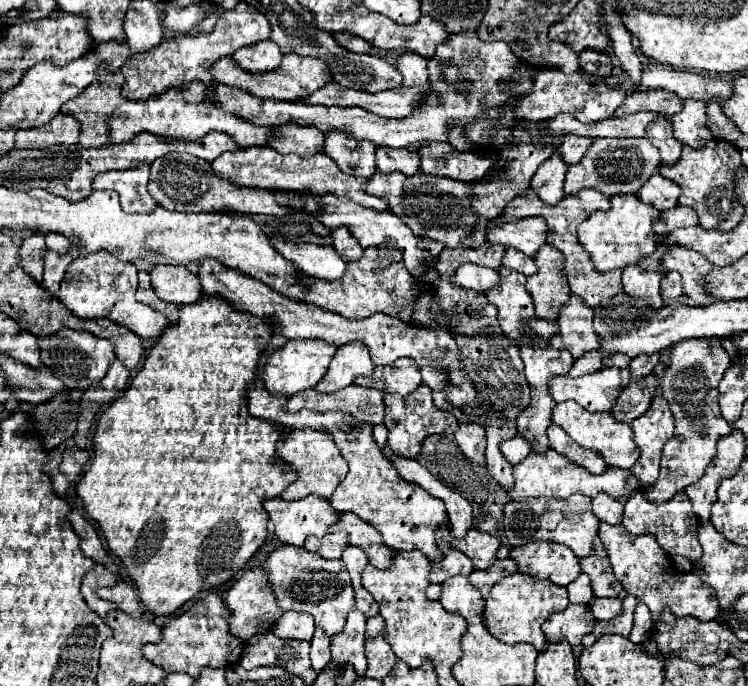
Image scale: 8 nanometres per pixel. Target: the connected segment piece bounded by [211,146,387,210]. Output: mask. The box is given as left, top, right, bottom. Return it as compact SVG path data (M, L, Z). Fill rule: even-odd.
M251 146L247 150L237 150L237 152L225 152L217 160L211 162L213 172L221 172L221 176L229 176L229 180L237 180L237 184L245 186L255 186L255 188L279 188L279 190L305 190L309 188L313 194L335 194L335 196L347 196L353 202L373 208L373 210L387 210L385 200L377 196L369 196L365 192L365 178L355 178L337 168L333 160L325 152L309 158L301 156L283 156L277 150L269 146Z

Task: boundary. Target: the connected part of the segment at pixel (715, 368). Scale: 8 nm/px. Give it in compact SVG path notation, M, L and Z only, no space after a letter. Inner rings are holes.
M689 338L671 350L669 364L659 380L659 388L671 404L671 412L675 416L675 434L663 448L659 480L643 490L643 496L649 502L663 504L677 492L685 490L689 482L701 478L715 454L717 440L731 432L731 426L723 420L717 404L717 384L729 364L729 354L725 348L721 348L721 344L715 346L713 338Z

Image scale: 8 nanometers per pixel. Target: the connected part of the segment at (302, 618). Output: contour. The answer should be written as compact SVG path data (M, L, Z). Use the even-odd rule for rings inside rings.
M285 612L273 626L273 634L283 640L311 640L313 632L313 616L299 612Z

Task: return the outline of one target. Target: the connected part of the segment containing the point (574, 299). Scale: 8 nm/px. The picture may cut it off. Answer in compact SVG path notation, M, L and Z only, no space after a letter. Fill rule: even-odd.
M571 294L561 308L557 324L561 334L551 340L553 348L569 350L573 358L581 358L599 346L599 338L593 332L593 310L577 294Z

